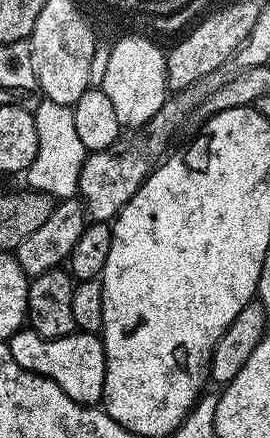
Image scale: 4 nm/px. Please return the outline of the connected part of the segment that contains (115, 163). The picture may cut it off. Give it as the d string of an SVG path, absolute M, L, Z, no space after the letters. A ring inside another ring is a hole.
M224 68L214 70L206 74L198 82L194 82L183 92L172 92L167 97L164 105L143 126L121 135L106 150L87 153L82 166L79 186L79 199L83 201L85 213L93 221L111 222L116 215L124 209L126 202L134 198L134 194L140 189L140 184L148 177L154 165L165 155L168 143L172 135L183 124L191 108L199 109L208 99L209 92L218 90L226 79ZM160 156L160 157L159 157Z

